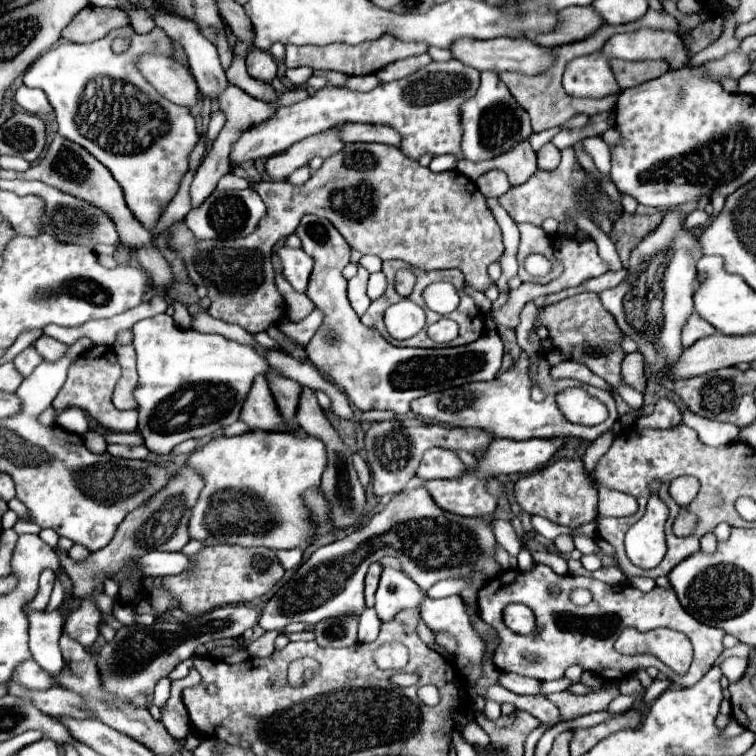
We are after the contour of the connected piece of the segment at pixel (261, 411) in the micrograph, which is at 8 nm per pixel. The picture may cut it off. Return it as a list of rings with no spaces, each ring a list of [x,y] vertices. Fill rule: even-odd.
[[[264,376],[254,378],[250,396],[246,396],[246,404],[242,406],[240,412],[240,420],[246,422],[252,430],[268,430],[268,432],[278,430],[278,424],[284,422],[274,406],[274,398],[270,394]]]

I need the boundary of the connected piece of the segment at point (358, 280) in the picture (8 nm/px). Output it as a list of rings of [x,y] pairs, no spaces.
[[[358,266],[358,274],[352,280],[348,280],[348,300],[358,316],[362,316],[370,306],[370,298],[366,296],[366,282],[368,270],[362,266]]]

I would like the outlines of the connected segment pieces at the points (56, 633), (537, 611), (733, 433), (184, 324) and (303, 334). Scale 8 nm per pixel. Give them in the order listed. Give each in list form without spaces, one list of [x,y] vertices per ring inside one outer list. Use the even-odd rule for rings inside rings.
[[[68,596],[68,600],[64,600],[62,606],[52,612],[26,610],[26,618],[30,624],[32,658],[50,674],[58,674],[64,668],[64,660],[58,648],[58,640],[62,636],[62,628],[66,622],[66,614],[62,612],[74,612],[74,608],[78,608],[78,602],[72,596]]]
[[[534,564],[534,568],[526,570],[526,572],[524,570],[506,570],[504,574],[490,578],[484,584],[484,588],[480,588],[480,592],[478,592],[478,606],[480,606],[482,618],[490,626],[494,626],[496,632],[500,632],[500,644],[494,655],[496,668],[502,672],[516,672],[520,676],[536,678],[540,682],[562,678],[566,668],[570,668],[574,664],[582,666],[582,670],[586,670],[586,672],[600,676],[602,680],[610,678],[610,682],[624,678],[624,676],[614,676],[614,674],[626,672],[626,676],[628,676],[640,668],[654,666],[668,680],[678,684],[680,688],[688,688],[688,686],[694,686],[702,678],[702,674],[706,670],[710,670],[710,666],[714,666],[716,658],[724,650],[722,640],[724,640],[726,632],[694,620],[680,606],[672,588],[656,586],[650,592],[640,592],[630,584],[624,584],[622,588],[614,588],[614,586],[608,586],[600,580],[586,578],[586,576],[572,576],[572,574],[558,576],[556,572],[552,572],[552,568],[548,568],[544,564]],[[550,584],[560,586],[558,598],[552,598],[548,594]],[[576,588],[590,590],[592,602],[586,606],[572,604],[570,594]],[[510,602],[522,602],[532,608],[532,612],[536,616],[536,630],[532,634],[528,634],[528,636],[516,634],[502,622],[502,610]],[[626,628],[636,628],[636,630],[672,628],[672,630],[684,632],[694,646],[694,660],[692,660],[690,670],[684,676],[680,676],[680,674],[674,674],[670,668],[666,668],[660,660],[652,660],[652,656],[618,654],[614,650],[614,642],[616,642],[618,634]],[[526,654],[534,656],[534,660],[528,660]]]
[[[690,410],[684,412],[684,424],[698,432],[698,438],[708,446],[726,446],[738,442],[740,428],[734,424],[722,424],[716,420],[704,420],[702,416],[692,414]]]
[[[174,302],[172,306],[174,306],[174,316],[172,316],[174,318],[174,324],[178,324],[178,328],[190,328],[192,316],[188,314],[186,306],[182,302]]]
[[[314,310],[312,314],[308,314],[308,316],[306,316],[304,320],[300,320],[298,324],[296,324],[296,322],[288,322],[288,324],[280,326],[280,330],[282,330],[288,338],[292,338],[292,340],[296,340],[298,344],[306,346],[306,344],[310,342],[310,338],[314,336],[316,328],[320,326],[320,322],[322,322],[322,312],[320,312],[320,310]]]

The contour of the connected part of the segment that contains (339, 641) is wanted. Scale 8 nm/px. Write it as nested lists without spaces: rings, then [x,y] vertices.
[[[346,616],[318,622],[314,634],[320,646],[332,646],[332,648],[354,646],[358,642],[358,618]]]

